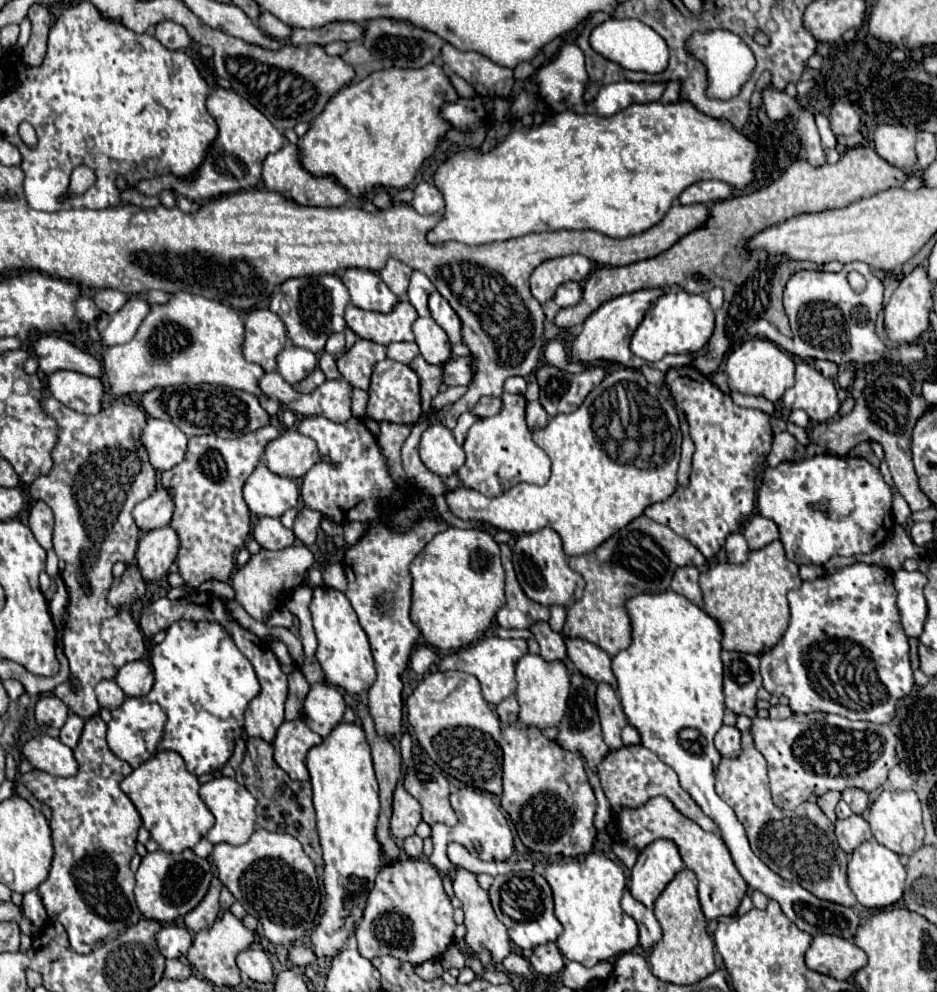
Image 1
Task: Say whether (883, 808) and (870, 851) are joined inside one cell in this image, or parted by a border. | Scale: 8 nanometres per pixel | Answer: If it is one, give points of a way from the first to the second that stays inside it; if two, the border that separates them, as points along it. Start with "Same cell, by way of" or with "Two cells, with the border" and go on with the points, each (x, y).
Two cells, with the border (873, 838), (879, 844), (883, 844), (883, 846), (892, 850), (895, 854), (901, 856)

